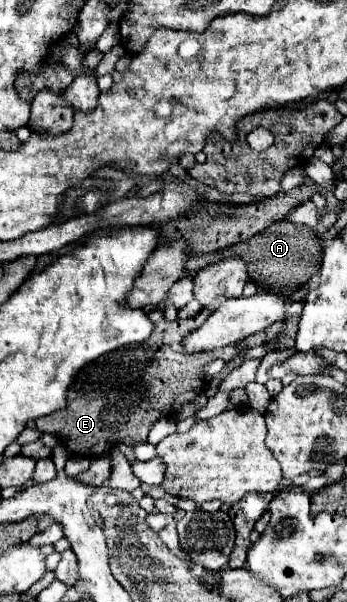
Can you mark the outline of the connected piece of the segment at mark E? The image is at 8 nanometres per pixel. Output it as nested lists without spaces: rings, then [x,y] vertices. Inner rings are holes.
[[[205,307],[191,319],[167,321],[163,313],[151,311],[155,321],[155,331],[149,339],[137,345],[127,345],[103,355],[99,361],[87,365],[83,373],[77,375],[73,389],[69,391],[69,403],[51,415],[39,417],[29,427],[43,433],[57,435],[69,451],[83,457],[107,455],[117,443],[129,447],[147,441],[147,433],[159,419],[173,419],[173,415],[185,405],[195,401],[203,393],[203,379],[199,371],[215,359],[231,361],[239,355],[245,345],[229,345],[225,349],[187,353],[183,347],[185,337],[201,327],[205,319],[215,311],[215,307]]]

